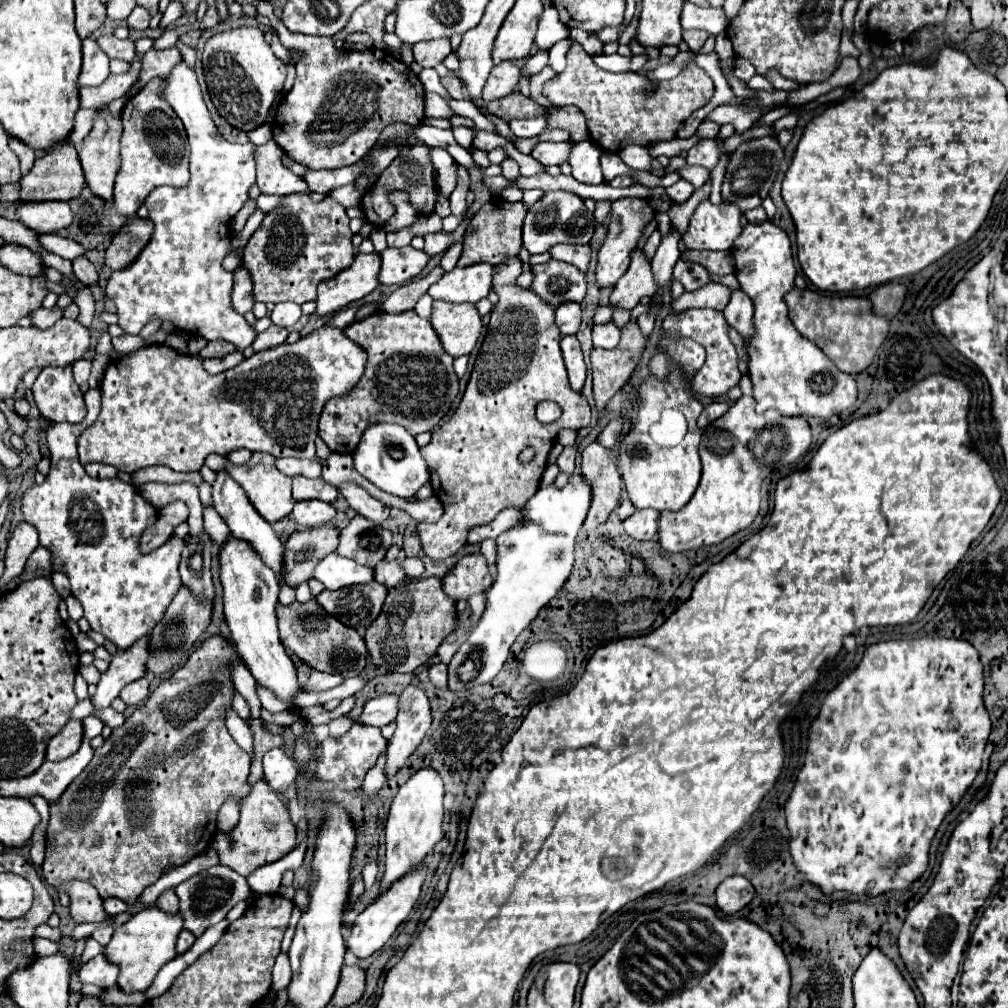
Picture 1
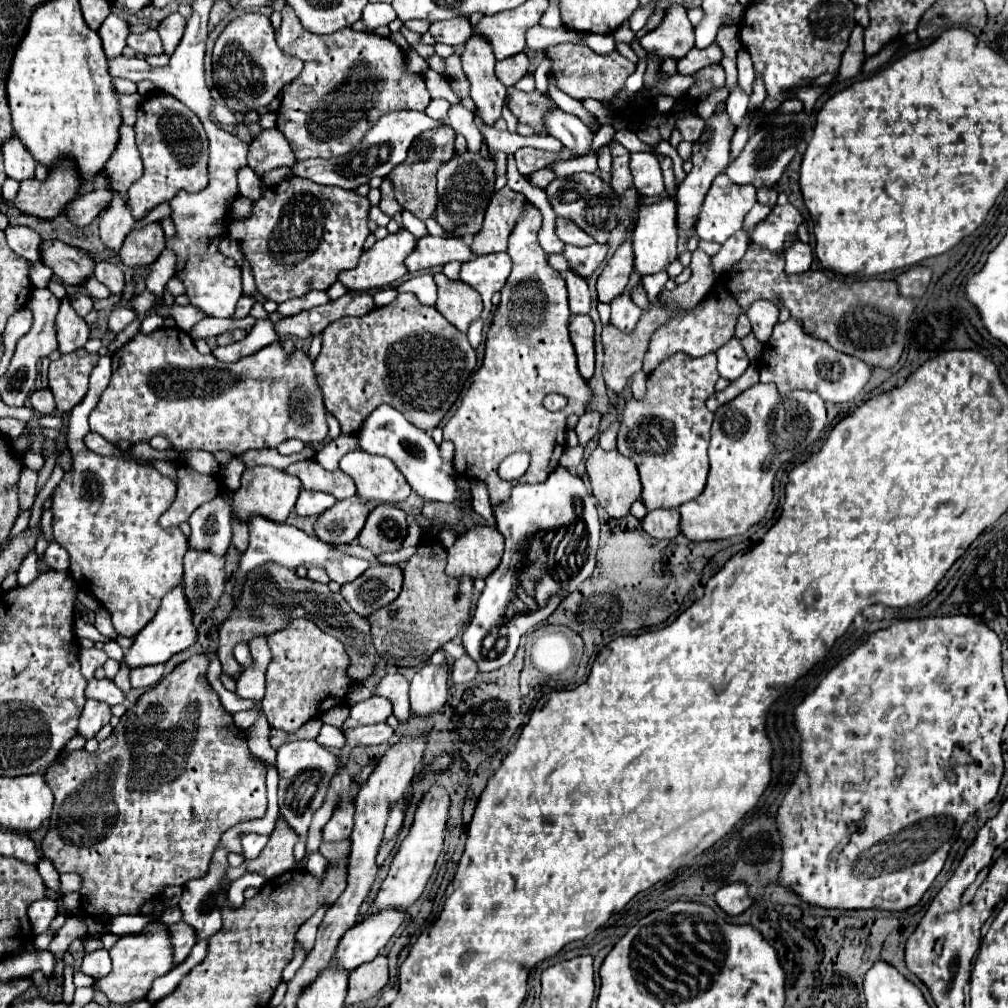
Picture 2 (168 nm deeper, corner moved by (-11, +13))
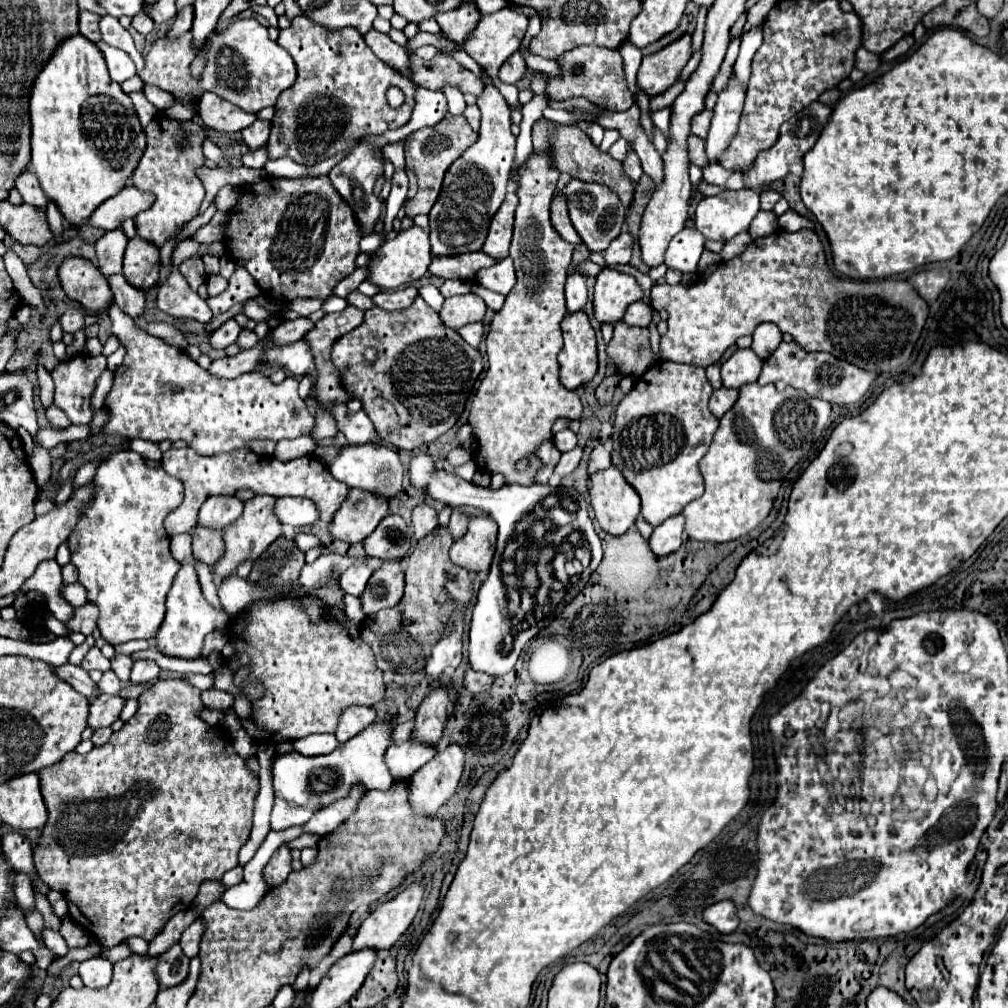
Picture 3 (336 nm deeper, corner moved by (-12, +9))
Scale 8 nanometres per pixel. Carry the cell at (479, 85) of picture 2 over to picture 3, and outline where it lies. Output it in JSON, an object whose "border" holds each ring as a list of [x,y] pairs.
{"border":[[[486,71],[484,91],[476,97],[476,105],[482,111],[478,141],[450,165],[444,175],[442,191],[430,211],[432,255],[458,255],[480,251],[488,233],[488,225],[506,195],[516,137],[510,133],[510,107]]]}

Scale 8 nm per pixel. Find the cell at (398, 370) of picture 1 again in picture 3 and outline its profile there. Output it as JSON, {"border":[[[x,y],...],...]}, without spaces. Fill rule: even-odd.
{"border":[[[416,297],[414,303],[402,311],[384,311],[380,307],[368,309],[364,315],[364,323],[342,335],[332,345],[330,357],[336,369],[342,371],[342,387],[354,399],[360,399],[362,411],[372,419],[374,425],[378,425],[384,441],[398,449],[418,449],[446,433],[460,417],[466,397],[482,371],[482,355],[478,353],[478,349],[470,347],[454,329],[446,327],[440,321],[438,313],[428,307],[422,297]],[[370,347],[378,351],[374,363],[368,363],[364,359],[364,351]]]}

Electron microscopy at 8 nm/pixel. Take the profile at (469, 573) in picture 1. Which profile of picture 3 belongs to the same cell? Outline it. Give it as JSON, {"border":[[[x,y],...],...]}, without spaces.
{"border":[[[490,517],[470,519],[466,535],[454,541],[450,549],[450,561],[472,573],[488,571],[496,551],[496,537],[498,527]]]}

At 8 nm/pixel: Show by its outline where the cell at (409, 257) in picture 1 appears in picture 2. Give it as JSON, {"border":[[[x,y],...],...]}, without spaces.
{"border":[[[423,237],[417,243],[417,249],[405,259],[405,265],[411,273],[427,271],[433,267],[443,267],[445,263],[459,261],[467,263],[475,259],[475,253],[467,245],[467,241],[457,237]]]}

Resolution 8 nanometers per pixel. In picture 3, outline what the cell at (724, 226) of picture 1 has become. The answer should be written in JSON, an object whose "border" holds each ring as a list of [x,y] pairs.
{"border":[[[726,189],[716,197],[704,197],[698,207],[696,207],[696,229],[712,241],[730,241],[732,237],[736,237],[742,231],[748,231],[752,219],[756,217],[756,213],[760,211],[760,195],[754,193],[752,189]]]}

